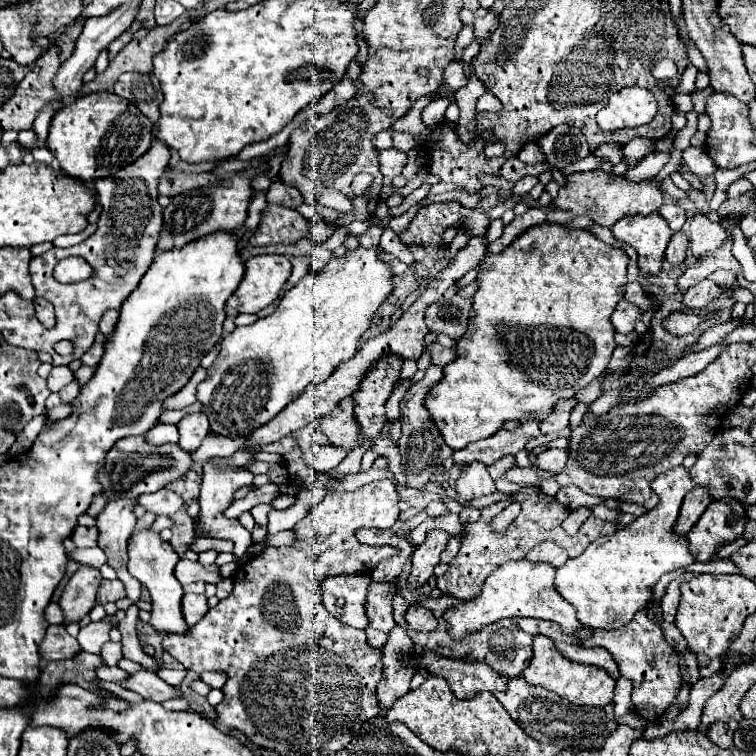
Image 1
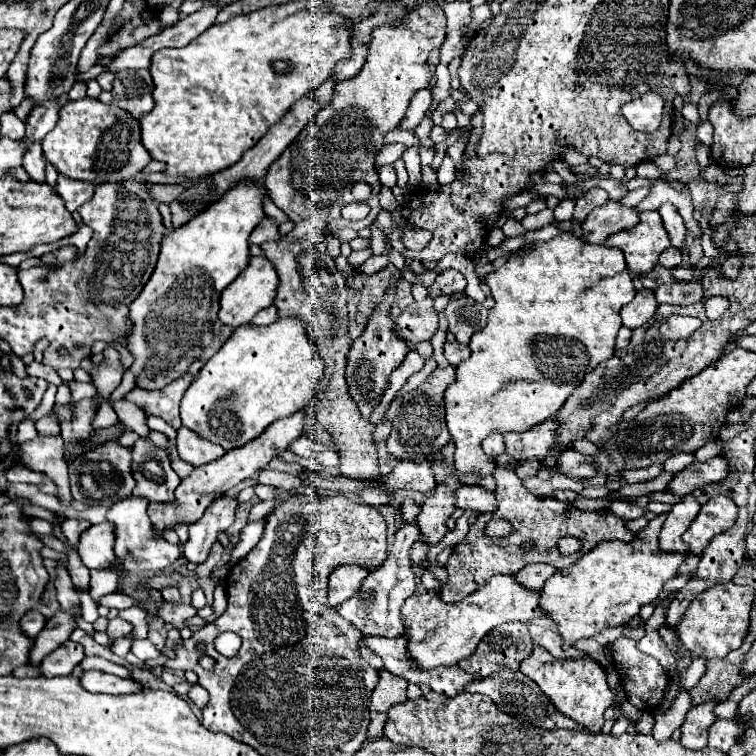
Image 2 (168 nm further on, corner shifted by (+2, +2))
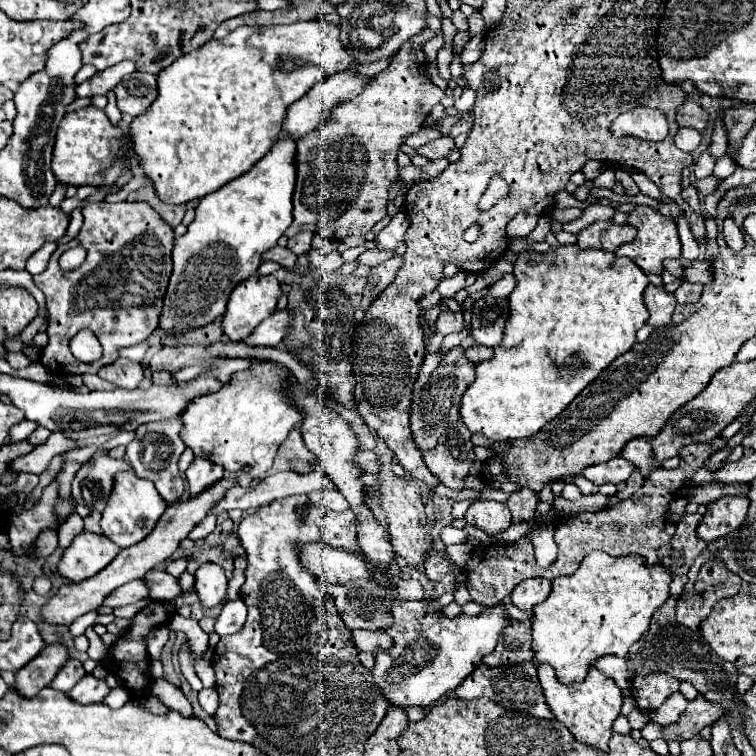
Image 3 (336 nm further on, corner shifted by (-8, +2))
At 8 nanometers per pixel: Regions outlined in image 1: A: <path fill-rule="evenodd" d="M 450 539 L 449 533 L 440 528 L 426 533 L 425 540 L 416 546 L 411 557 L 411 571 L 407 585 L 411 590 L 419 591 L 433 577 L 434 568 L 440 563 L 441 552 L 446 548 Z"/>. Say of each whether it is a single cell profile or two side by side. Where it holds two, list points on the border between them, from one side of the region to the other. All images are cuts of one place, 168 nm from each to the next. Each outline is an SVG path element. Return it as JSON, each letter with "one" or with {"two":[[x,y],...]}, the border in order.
{"A":"one"}

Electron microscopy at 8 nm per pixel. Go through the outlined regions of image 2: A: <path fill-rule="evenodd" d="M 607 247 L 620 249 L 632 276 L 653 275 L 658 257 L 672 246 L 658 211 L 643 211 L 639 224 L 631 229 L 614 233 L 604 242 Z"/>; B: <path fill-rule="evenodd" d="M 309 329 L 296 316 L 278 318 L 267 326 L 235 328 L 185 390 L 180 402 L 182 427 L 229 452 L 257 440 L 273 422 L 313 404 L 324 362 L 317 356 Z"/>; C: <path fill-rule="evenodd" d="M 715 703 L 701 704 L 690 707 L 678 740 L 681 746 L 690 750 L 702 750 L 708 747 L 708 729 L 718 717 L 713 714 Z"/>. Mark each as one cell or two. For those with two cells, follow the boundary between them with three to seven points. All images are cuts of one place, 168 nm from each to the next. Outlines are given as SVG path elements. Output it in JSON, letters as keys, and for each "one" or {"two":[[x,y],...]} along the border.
{"A":"one","B":"one","C":"one"}

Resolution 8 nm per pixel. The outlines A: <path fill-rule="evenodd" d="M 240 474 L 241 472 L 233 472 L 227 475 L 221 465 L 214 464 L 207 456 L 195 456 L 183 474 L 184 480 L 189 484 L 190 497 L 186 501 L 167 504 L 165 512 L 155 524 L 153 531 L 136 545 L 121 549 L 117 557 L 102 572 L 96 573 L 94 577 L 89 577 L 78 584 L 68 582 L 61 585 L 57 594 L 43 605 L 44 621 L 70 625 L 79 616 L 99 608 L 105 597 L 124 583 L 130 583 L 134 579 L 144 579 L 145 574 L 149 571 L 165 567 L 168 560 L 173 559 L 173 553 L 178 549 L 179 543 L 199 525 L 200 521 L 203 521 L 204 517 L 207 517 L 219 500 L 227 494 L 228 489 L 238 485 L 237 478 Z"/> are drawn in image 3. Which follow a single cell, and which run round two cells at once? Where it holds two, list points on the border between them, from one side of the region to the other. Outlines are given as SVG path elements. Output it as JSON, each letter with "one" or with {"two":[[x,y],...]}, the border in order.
{"A":{"two":[[226,474],[222,479],[216,480],[203,491],[190,496]]}}

